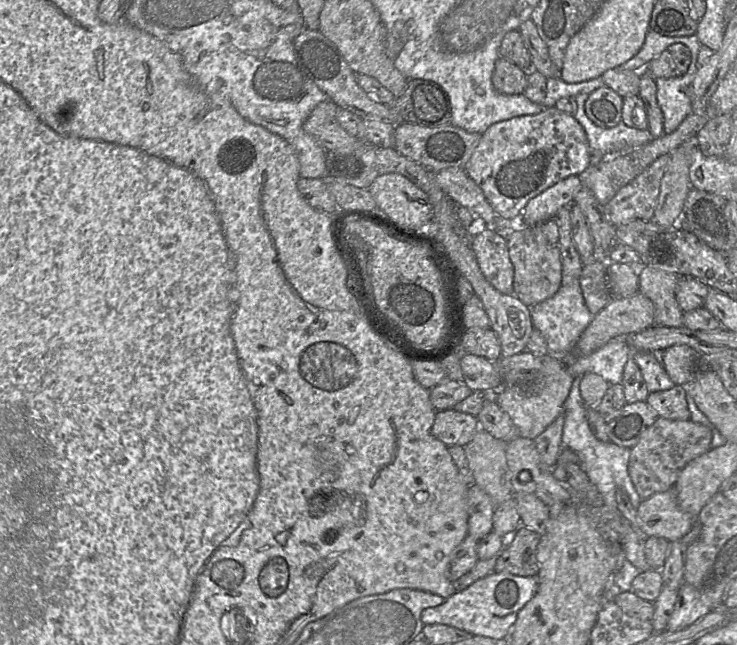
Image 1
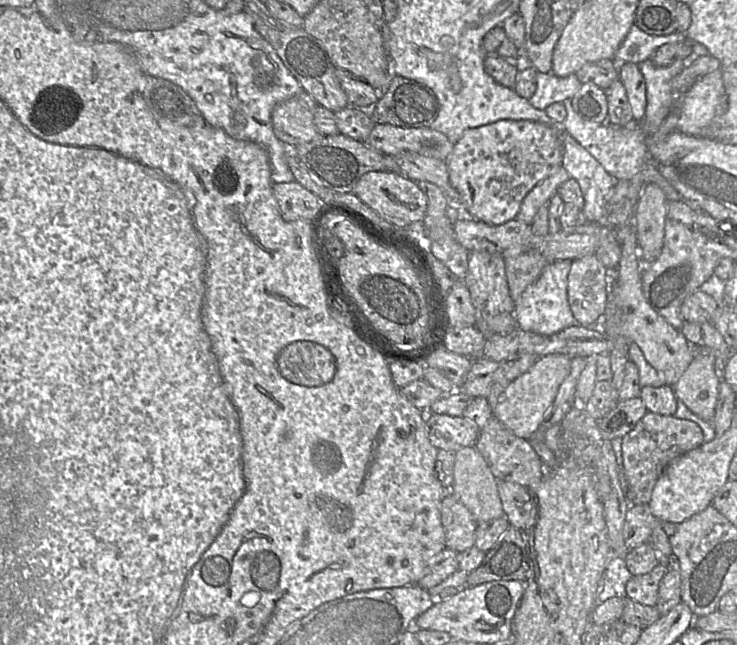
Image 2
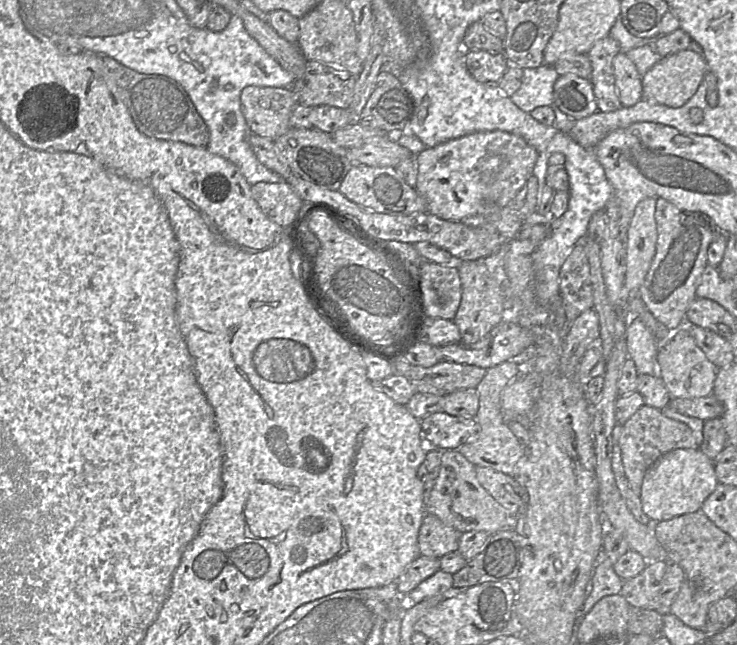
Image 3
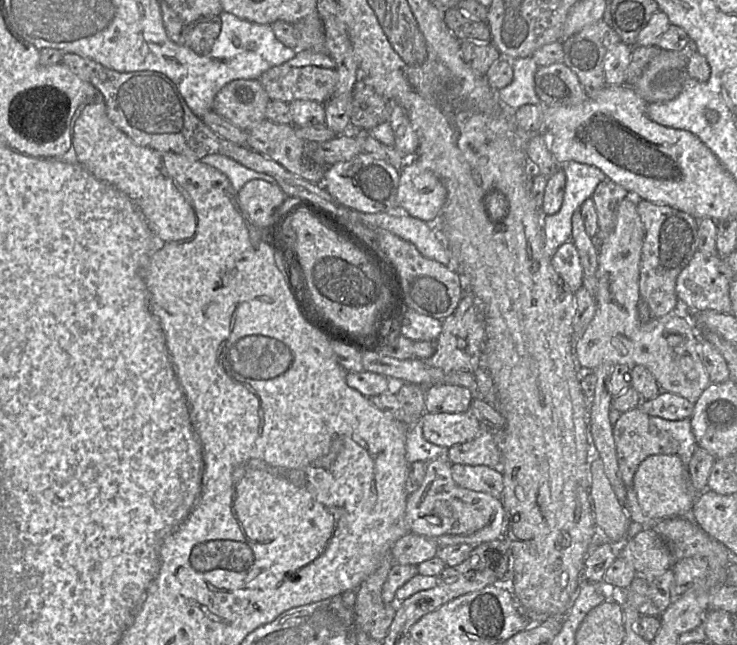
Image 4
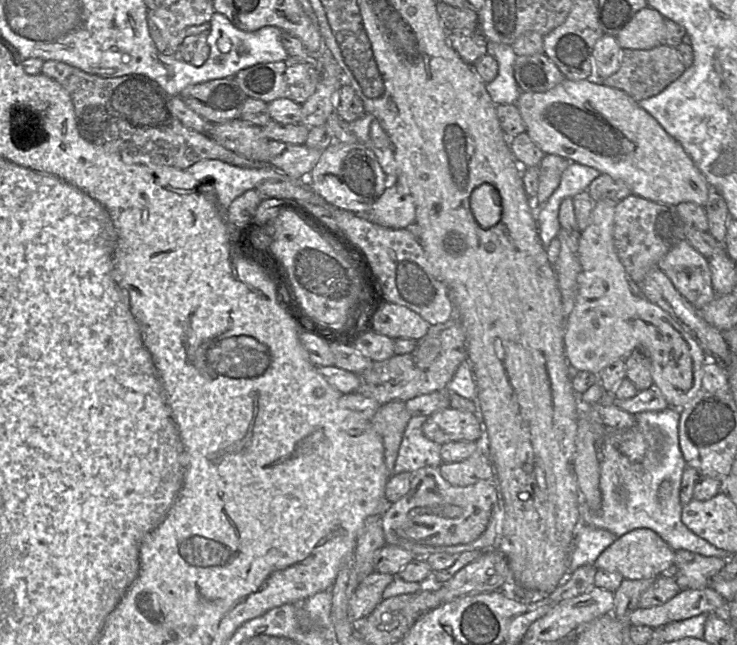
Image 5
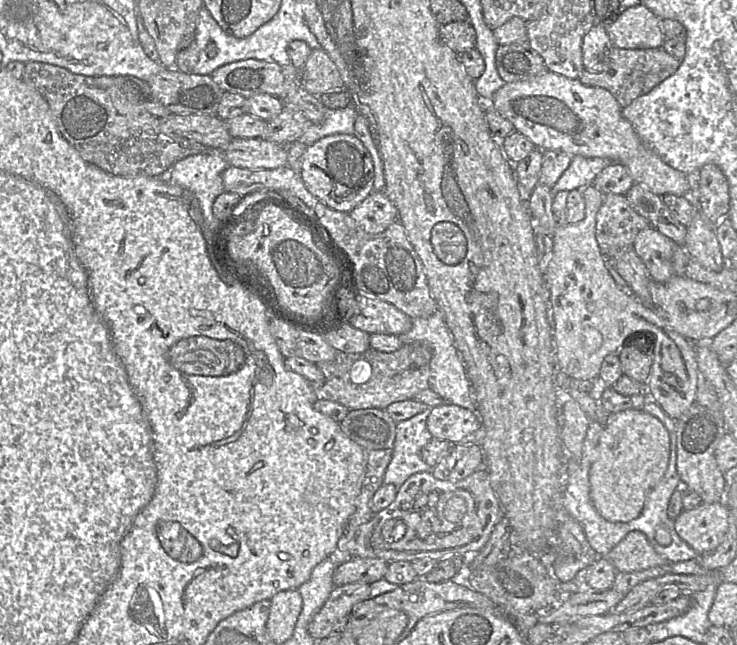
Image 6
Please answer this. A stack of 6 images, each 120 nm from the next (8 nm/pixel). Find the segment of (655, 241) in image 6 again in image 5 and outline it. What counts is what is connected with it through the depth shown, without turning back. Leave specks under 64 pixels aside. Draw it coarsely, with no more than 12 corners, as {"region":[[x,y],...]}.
{"region":[[686,240],[657,265],[696,308],[716,297],[708,258]]}

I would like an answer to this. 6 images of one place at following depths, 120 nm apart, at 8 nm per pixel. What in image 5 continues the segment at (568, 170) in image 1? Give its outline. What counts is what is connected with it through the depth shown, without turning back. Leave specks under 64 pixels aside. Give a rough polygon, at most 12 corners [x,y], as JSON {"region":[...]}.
{"region":[[389,184],[367,214],[386,228],[415,222],[415,204]]}

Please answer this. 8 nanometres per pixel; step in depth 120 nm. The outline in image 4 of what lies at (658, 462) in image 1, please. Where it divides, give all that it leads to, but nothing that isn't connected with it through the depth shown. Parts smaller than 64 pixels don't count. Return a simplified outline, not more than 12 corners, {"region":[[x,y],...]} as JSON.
{"region":[[638,407],[613,425],[619,471],[633,486],[640,463],[679,444]]}

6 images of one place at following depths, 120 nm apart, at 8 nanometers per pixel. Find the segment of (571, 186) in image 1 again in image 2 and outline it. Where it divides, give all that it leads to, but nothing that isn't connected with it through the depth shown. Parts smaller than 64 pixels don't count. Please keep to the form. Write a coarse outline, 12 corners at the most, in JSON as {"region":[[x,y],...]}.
{"region":[[560,166],[523,199],[516,220],[532,224],[570,178]]}

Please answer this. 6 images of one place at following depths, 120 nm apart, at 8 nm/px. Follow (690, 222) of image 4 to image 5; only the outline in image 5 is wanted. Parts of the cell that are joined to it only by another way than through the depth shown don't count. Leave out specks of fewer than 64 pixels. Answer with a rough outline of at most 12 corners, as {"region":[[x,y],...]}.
{"region":[[631,193],[618,201],[614,245],[641,284],[678,242],[675,206]]}

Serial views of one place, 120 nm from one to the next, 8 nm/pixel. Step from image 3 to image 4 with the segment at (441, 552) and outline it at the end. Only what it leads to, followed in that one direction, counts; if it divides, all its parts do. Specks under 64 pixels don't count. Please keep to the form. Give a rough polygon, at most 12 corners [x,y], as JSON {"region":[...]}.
{"region":[[408,533],[390,553],[394,564],[417,566],[436,557],[435,539]]}

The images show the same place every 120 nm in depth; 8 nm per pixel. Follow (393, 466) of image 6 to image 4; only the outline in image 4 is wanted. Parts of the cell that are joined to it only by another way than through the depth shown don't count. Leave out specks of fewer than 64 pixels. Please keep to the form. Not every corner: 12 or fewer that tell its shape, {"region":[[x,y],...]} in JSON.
{"region":[[421,419],[408,428],[409,464],[446,458],[448,448],[424,438]]}

